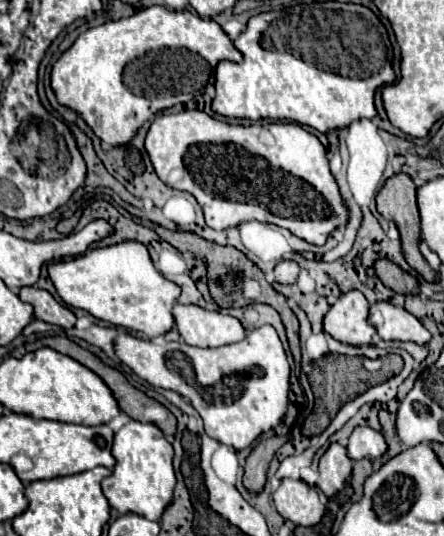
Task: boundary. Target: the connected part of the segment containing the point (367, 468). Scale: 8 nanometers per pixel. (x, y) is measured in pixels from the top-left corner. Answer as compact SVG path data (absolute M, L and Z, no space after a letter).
M357 460L353 464L353 480L351 480L351 486L353 486L353 492L357 496L363 496L363 482L373 474L373 466L369 460Z

